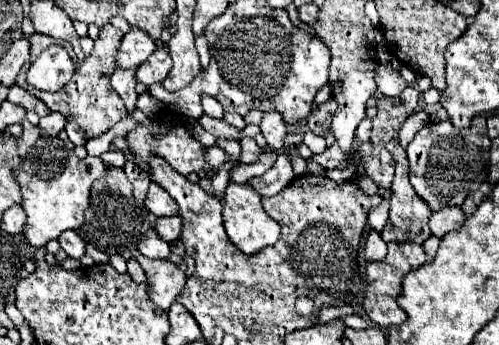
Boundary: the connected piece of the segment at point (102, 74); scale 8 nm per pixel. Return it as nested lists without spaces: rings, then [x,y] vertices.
[[[103,25],[99,37],[95,39],[93,53],[89,57],[85,57],[83,63],[77,63],[77,71],[75,71],[73,79],[57,93],[47,93],[47,91],[39,91],[39,89],[31,87],[25,81],[23,73],[17,77],[17,85],[21,85],[23,89],[27,89],[35,97],[39,97],[51,111],[61,113],[67,121],[75,121],[87,133],[87,137],[99,137],[101,133],[109,131],[115,123],[119,123],[121,119],[127,117],[127,109],[125,109],[121,97],[117,97],[117,91],[111,87],[111,75],[117,67],[117,49],[121,45],[121,37],[123,37],[123,33],[119,29],[115,29],[113,25]]]

